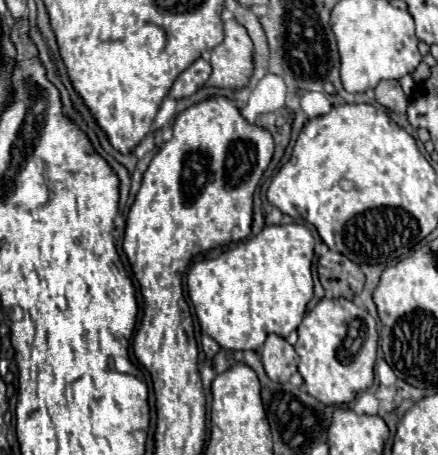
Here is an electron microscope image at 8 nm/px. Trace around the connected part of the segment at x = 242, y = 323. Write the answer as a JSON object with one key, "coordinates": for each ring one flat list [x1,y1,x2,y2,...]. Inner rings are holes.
{"coordinates":[[268,225,254,239,240,241,224,249,218,257,196,261,186,277,188,297,194,305,198,323,206,335,210,335,222,349,232,351,258,351,270,333,288,337,302,321,312,299,312,255,314,237,308,227,290,225]]}

